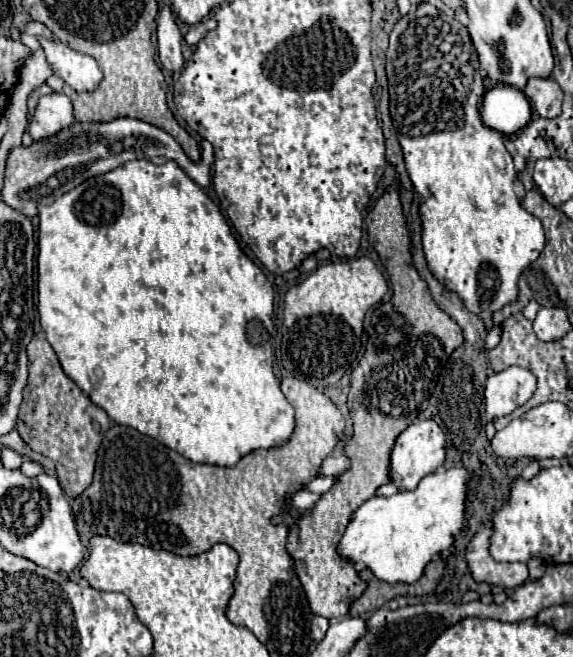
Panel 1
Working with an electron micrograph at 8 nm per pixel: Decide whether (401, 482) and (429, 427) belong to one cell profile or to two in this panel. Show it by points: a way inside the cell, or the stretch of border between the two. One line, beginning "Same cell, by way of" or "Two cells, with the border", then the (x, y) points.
Same cell, by way of (411, 481), (418, 459)

